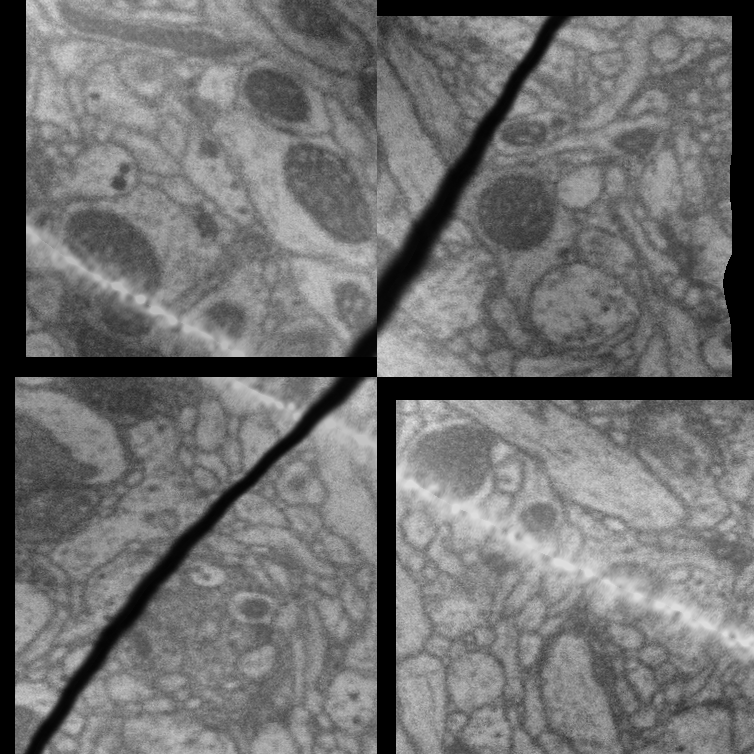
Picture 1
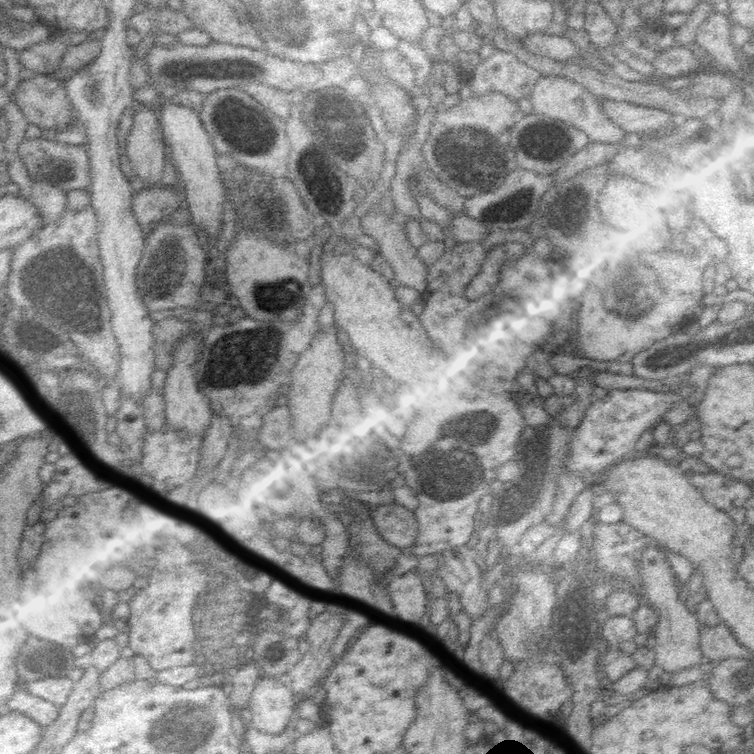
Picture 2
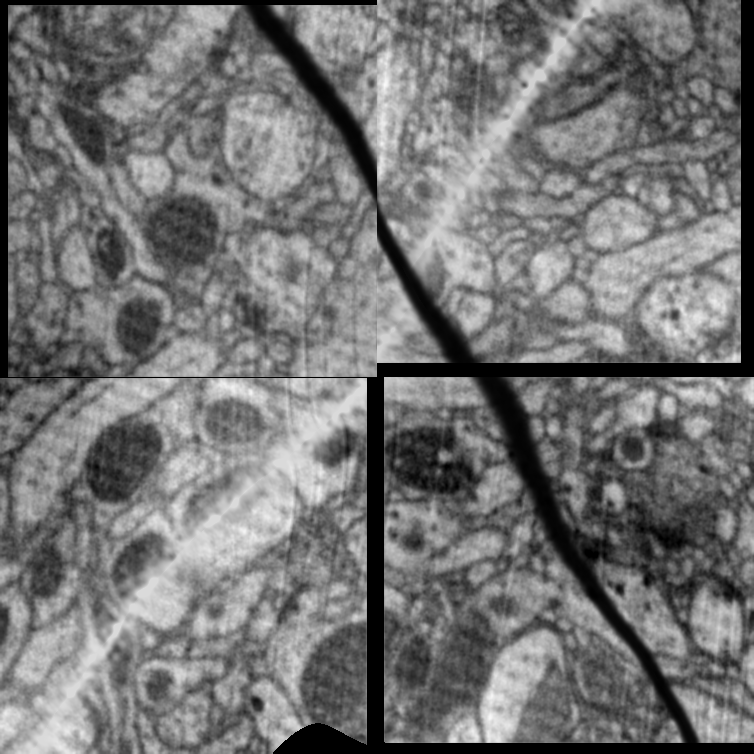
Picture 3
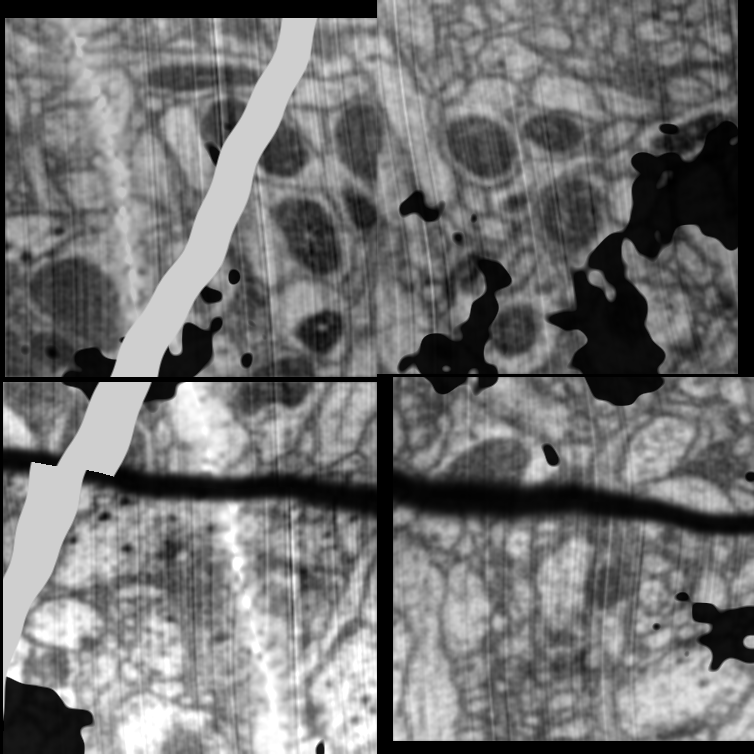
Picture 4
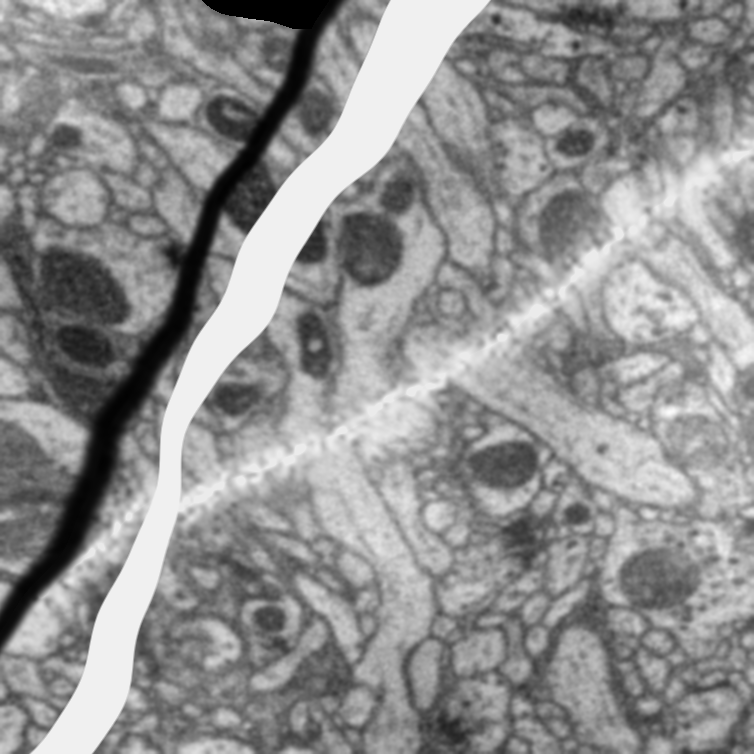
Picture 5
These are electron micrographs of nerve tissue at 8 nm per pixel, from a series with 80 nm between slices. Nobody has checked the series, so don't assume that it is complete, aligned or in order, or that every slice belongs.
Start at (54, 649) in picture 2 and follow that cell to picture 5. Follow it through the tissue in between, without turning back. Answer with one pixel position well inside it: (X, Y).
(24, 675)

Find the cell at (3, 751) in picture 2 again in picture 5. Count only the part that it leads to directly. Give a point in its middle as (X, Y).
(2, 728)

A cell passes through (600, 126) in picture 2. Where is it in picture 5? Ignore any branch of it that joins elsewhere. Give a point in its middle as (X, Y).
(549, 120)

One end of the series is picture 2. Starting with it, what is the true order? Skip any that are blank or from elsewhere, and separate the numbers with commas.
2, 4, 3, 1, 5

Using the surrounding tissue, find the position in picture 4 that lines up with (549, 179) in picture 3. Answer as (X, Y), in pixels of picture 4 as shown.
(541, 551)

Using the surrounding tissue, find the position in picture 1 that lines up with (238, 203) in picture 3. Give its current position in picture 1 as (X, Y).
(530, 265)

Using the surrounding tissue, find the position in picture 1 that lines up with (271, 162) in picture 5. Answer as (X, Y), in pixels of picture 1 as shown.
(357, 166)

